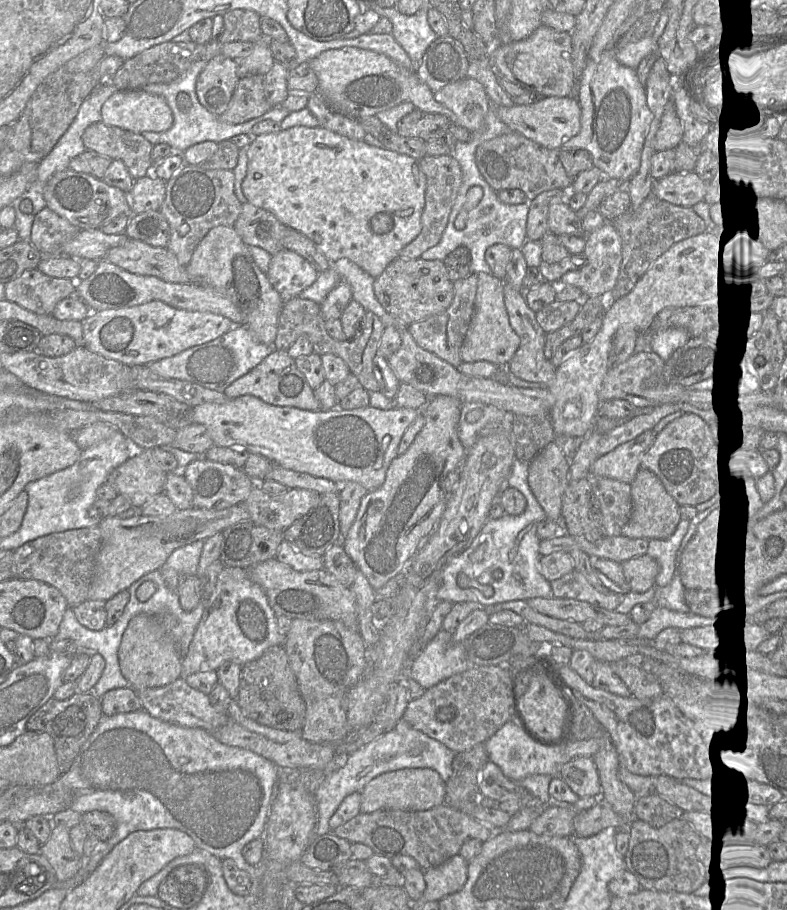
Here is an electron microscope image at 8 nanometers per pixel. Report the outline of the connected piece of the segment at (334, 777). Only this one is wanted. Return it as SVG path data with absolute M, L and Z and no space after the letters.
M401 719L394 729L381 734L351 753L341 767L328 774L315 788L314 800L317 807L315 838L331 832L329 820L344 798L354 792L361 792L375 777L405 768L431 768L440 775L444 782L447 782L452 774L454 756L455 752L444 744L412 728Z

